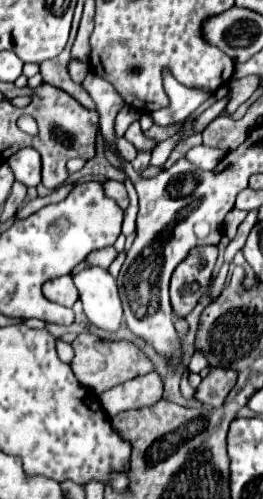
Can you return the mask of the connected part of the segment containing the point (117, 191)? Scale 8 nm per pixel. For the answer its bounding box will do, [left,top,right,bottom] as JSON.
[102,181,128,209]

